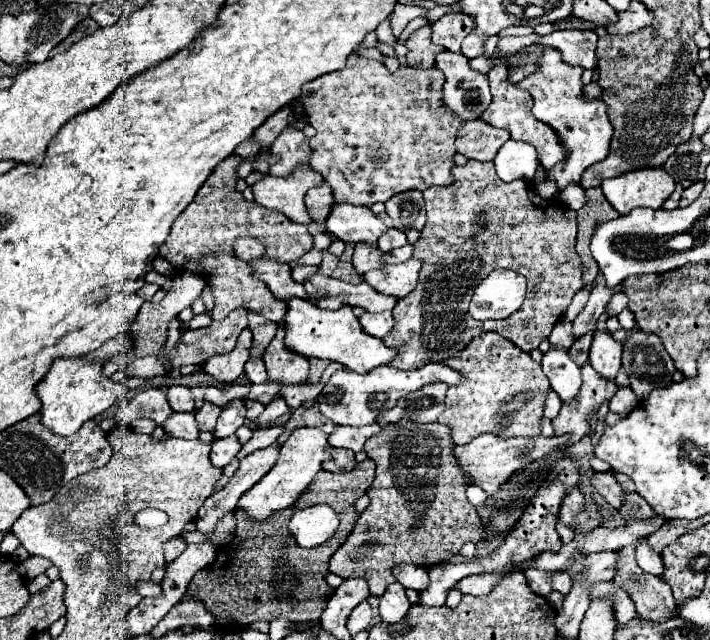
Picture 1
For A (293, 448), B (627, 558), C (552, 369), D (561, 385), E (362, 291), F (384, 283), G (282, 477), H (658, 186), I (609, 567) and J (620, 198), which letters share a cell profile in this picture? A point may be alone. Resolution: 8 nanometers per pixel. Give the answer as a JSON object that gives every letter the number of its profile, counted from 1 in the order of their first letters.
{"A":1,"B":2,"C":3,"D":3,"E":4,"F":5,"G":1,"H":6,"I":7,"J":6}

